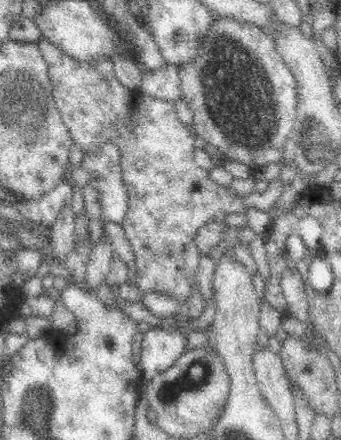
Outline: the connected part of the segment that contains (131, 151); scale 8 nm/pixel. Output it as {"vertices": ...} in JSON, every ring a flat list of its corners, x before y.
{"vertices":[[40,37,32,44,36,45,40,57,48,67,53,102,60,112,71,145,78,148,83,157,96,155,106,144,113,144,118,149,125,184,128,184,129,198,128,212,122,227,136,256,138,290,141,293,163,294,168,298,179,300,182,306,187,306,188,300,194,294,196,282,198,283,198,270,202,258,202,253,196,245,199,231,215,217,244,211,251,206,255,206,258,211,266,211,280,196,286,183,277,178,267,182,266,190,262,194,254,191,246,197,231,197,224,187,214,183,209,175,194,163,194,135,186,131,185,125,176,117,174,102,154,100,141,95,138,91,127,90,115,74,111,56,100,56,92,62,81,62,66,55,46,38]]}

